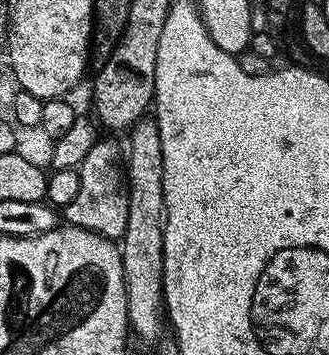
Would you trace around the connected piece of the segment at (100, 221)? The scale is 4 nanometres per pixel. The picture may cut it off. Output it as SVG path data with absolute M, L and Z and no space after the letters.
M104 137L94 143L84 161L77 168L80 177L76 198L62 209L63 220L73 227L86 228L115 241L121 240L128 223L128 195L122 168L122 149L116 142Z

